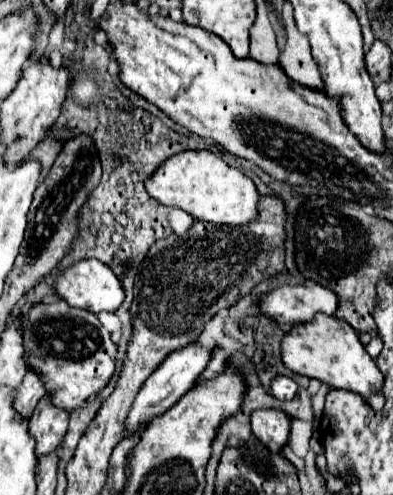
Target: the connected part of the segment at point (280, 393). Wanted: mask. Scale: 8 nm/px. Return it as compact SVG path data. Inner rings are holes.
M276 377L272 379L272 385L270 385L270 393L282 401L290 401L298 391L298 385L290 379L290 377Z

